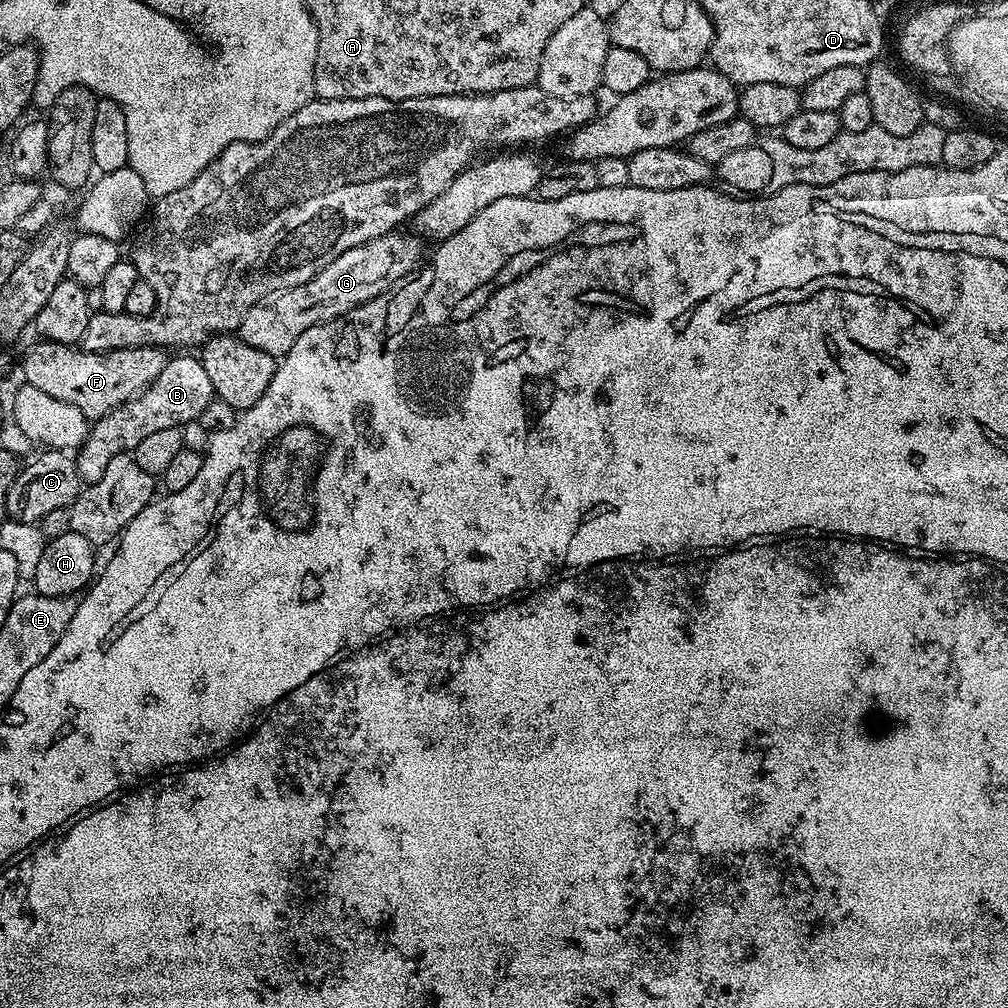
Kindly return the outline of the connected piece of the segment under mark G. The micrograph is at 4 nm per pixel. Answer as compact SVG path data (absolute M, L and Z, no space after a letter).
M404 230L387 232L386 235L374 238L362 246L354 246L350 250L338 254L338 258L334 258L334 262L330 262L330 266L318 270L318 274L314 274L314 278L310 278L310 282L302 282L298 286L290 286L286 290L274 290L274 294L266 294L266 298L254 302L254 306L250 306L250 310L242 318L238 329L240 339L245 340L250 346L254 346L254 350L266 350L266 354L280 358L290 350L290 346L294 346L294 342L298 342L298 338L302 338L302 334L306 334L306 330L310 330L310 326L318 326L325 324L328 320L336 320L340 316L345 316L352 308L369 304L371 300L380 300L383 297L383 292L391 293L399 285L396 284L399 280L406 279L415 270L424 248L419 244L421 241L415 235L412 236L407 236Z

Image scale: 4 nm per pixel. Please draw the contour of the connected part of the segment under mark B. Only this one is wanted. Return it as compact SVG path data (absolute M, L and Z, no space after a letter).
M192 354L173 355L166 366L162 366L162 374L158 374L158 378L154 378L146 390L99 417L89 427L87 438L74 456L81 481L85 485L98 482L106 465L113 458L132 453L142 438L158 430L183 429L193 423L202 410L212 404L215 394L214 386L210 386L210 377L206 375L206 366L202 366L199 358Z

